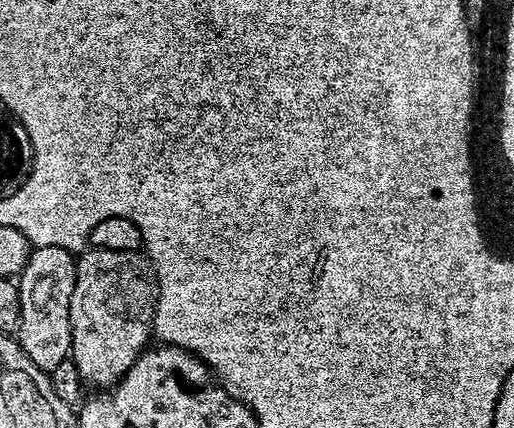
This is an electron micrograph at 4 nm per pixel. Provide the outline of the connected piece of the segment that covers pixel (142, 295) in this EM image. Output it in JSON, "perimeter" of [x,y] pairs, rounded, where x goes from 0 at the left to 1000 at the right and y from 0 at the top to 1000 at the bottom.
{"perimeter":[[[169,579],[146,614],[142,692],[134,701],[136,843],[177,907],[214,907],[270,839],[298,780],[309,666],[284,591]]]}

